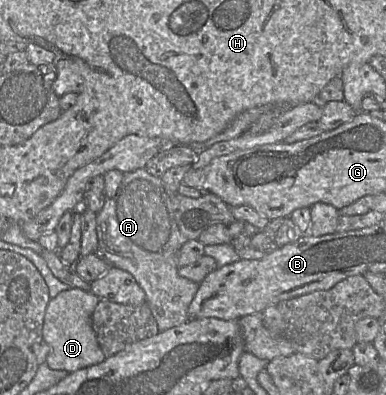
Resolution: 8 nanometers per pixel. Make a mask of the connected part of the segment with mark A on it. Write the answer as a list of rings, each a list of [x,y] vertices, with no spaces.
[[[146,168],[137,169],[131,172],[123,173],[123,179],[121,181],[121,184],[116,192],[116,194],[113,197],[106,197],[105,203],[103,205],[103,208],[100,212],[97,213],[96,216],[96,232],[97,232],[97,238],[98,238],[98,250],[102,255],[103,258],[110,264],[117,268],[120,268],[124,271],[129,272],[137,283],[140,285],[140,287],[144,290],[146,296],[147,296],[147,304],[153,314],[154,319],[157,322],[158,330],[160,332],[166,331],[170,328],[179,326],[183,323],[186,323],[191,318],[188,314],[188,308],[190,303],[192,302],[195,294],[197,293],[197,290],[199,288],[199,284],[191,281],[187,278],[184,278],[178,274],[178,258],[179,258],[179,252],[182,248],[182,246],[188,241],[188,238],[183,235],[175,221],[174,218],[174,212],[172,209],[172,202],[171,197],[164,188],[163,182],[161,178],[151,175]]]

